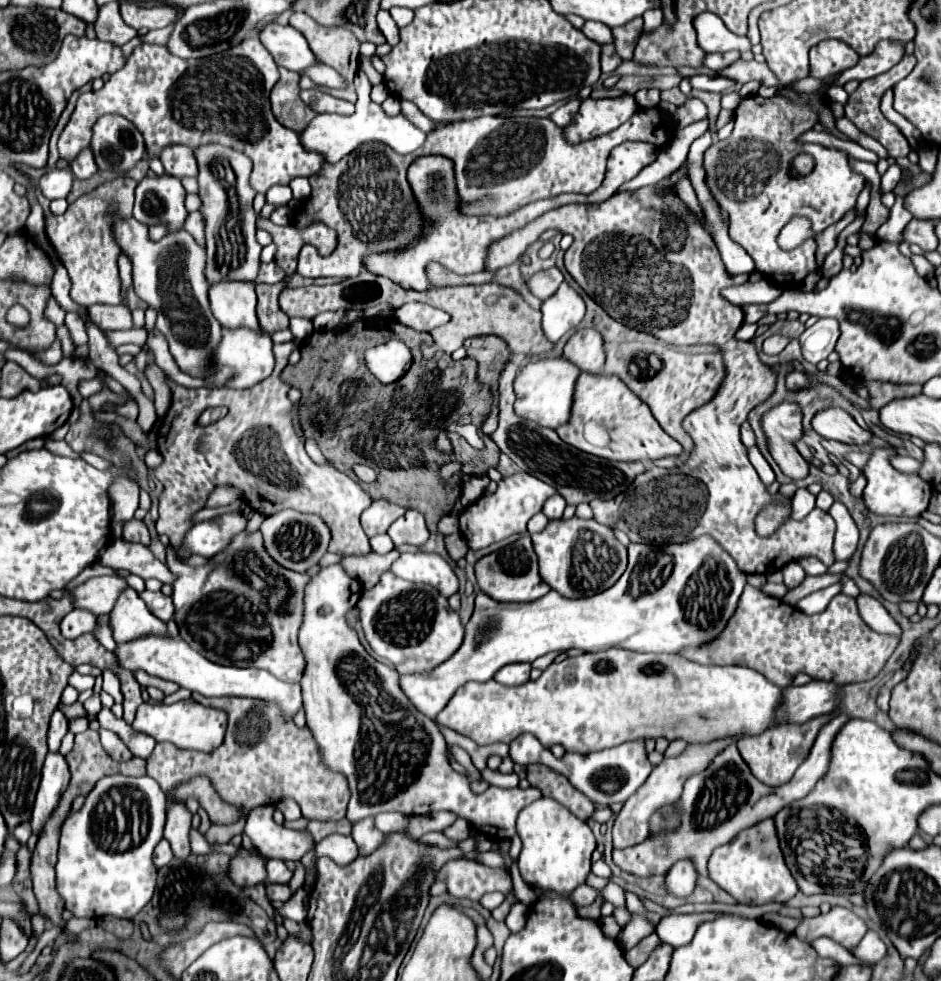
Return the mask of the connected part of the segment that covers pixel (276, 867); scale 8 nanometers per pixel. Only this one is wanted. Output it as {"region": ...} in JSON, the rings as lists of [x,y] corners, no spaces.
{"region":[[[268,860],[268,862],[266,862],[266,872],[268,872],[266,882],[288,884],[290,878],[292,878],[292,872],[286,868],[286,864],[284,864],[282,860]]]}

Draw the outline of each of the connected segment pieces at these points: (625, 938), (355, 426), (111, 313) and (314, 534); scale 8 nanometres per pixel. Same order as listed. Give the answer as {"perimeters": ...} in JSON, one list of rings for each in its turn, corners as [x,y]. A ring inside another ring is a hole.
{"perimeters":[[[[632,914],[632,922],[630,922],[626,928],[622,928],[622,932],[618,934],[616,942],[618,942],[618,946],[622,946],[624,952],[628,952],[628,950],[634,948],[642,938],[650,936],[652,932],[654,932],[654,928],[652,928],[652,924],[650,924],[644,916]]],[[[364,318],[362,322],[356,322],[348,328],[338,330],[338,334],[336,334],[336,330],[334,330],[334,334],[332,334],[332,330],[326,330],[322,334],[314,332],[312,336],[308,336],[300,346],[300,352],[302,352],[300,362],[296,366],[286,366],[282,372],[282,378],[290,386],[294,386],[302,392],[298,412],[300,412],[304,436],[316,438],[320,442],[322,454],[338,470],[352,470],[354,464],[366,464],[366,466],[374,468],[378,474],[378,494],[392,504],[400,504],[400,506],[422,512],[426,518],[428,530],[432,534],[436,534],[440,518],[450,514],[452,506],[458,502],[458,500],[454,500],[454,478],[446,484],[444,482],[440,484],[440,478],[438,478],[440,466],[444,462],[460,460],[464,464],[462,474],[482,476],[488,472],[488,468],[498,466],[500,450],[488,436],[484,436],[484,448],[476,450],[462,436],[452,434],[452,432],[448,432],[448,438],[454,446],[460,444],[460,450],[442,454],[436,448],[438,434],[452,422],[482,426],[486,416],[490,414],[492,392],[490,392],[490,386],[484,386],[476,380],[478,364],[472,358],[464,358],[464,360],[456,362],[456,360],[452,360],[452,356],[448,356],[444,352],[436,352],[432,360],[424,360],[422,352],[420,352],[420,344],[428,344],[428,346],[432,344],[432,338],[428,332],[416,332],[412,328],[406,328],[400,322],[396,322],[394,318]],[[386,338],[402,338],[414,352],[412,368],[394,384],[378,382],[378,378],[374,378],[366,370],[366,364],[364,364],[366,340],[386,340]]],[[[92,306],[88,308],[90,318],[100,326],[100,328],[112,328],[112,330],[130,330],[134,328],[132,314],[126,306]]],[[[282,510],[272,516],[264,516],[260,512],[254,512],[254,516],[248,520],[248,530],[256,530],[258,526],[264,534],[268,554],[284,568],[290,568],[296,572],[308,572],[312,566],[318,566],[318,562],[322,560],[330,544],[330,528],[316,514],[304,514],[298,510]]]]}

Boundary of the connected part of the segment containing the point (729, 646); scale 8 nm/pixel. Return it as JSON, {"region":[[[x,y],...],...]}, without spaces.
{"region":[[[746,585],[740,596],[736,614],[730,618],[726,630],[714,642],[706,644],[706,648],[686,650],[684,656],[700,664],[718,664],[718,666],[742,664],[758,670],[778,686],[788,686],[796,674],[804,674],[804,672],[814,680],[852,684],[852,682],[866,682],[878,676],[878,672],[884,668],[884,664],[888,662],[896,646],[898,646],[898,638],[876,634],[866,626],[866,622],[860,618],[856,600],[846,594],[836,594],[824,612],[808,616],[796,606],[790,606],[774,596],[768,596],[759,589]]]}

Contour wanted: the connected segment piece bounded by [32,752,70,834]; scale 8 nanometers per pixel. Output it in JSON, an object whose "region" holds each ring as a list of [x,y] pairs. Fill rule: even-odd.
{"region":[[[60,752],[48,754],[44,760],[44,770],[42,770],[42,782],[40,790],[36,794],[34,810],[32,810],[32,830],[40,834],[44,822],[50,818],[52,810],[58,804],[60,794],[66,790],[70,780],[70,772],[66,766],[66,758]]]}

